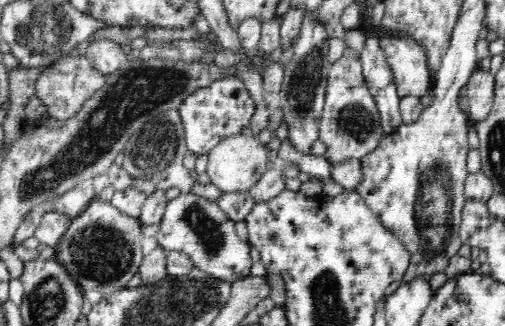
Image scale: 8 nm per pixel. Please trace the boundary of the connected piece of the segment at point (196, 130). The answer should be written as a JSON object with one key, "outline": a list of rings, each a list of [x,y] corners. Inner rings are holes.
{"outline":[[[229,75],[222,79],[216,79],[216,81],[213,81],[208,87],[200,87],[200,89],[197,89],[181,102],[178,111],[182,118],[187,148],[196,156],[199,156],[208,153],[224,138],[241,134],[244,127],[250,126],[250,119],[252,119],[256,109],[253,99],[244,87],[242,80],[238,79],[236,75]]]}

